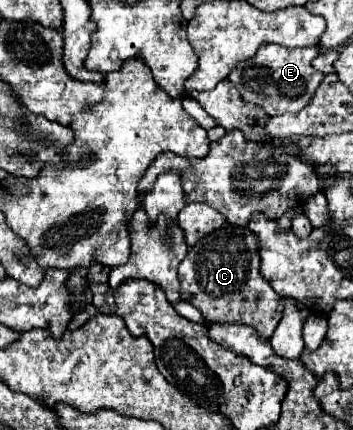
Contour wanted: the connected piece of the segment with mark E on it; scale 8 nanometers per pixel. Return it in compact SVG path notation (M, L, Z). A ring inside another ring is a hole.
M262 45L260 51L244 61L238 63L236 69L228 75L228 79L236 85L240 95L260 105L268 115L282 115L282 113L298 113L316 93L318 85L324 79L324 73L312 67L312 61L318 55L318 47L304 47L304 49L284 49L282 45Z

